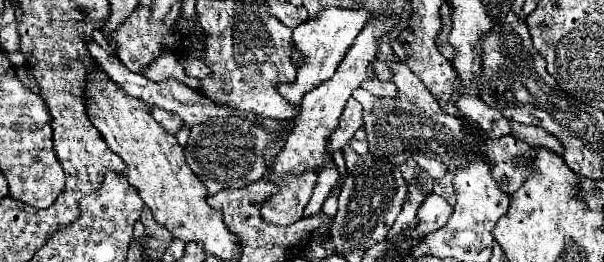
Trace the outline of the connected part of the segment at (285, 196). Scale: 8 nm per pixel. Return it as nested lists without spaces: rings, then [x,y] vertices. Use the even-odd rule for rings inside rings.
[[[308,172],[306,176],[290,176],[278,182],[280,192],[262,204],[262,218],[280,226],[288,226],[300,220],[304,206],[312,196],[312,188],[316,186],[316,178],[318,176],[314,172]]]

